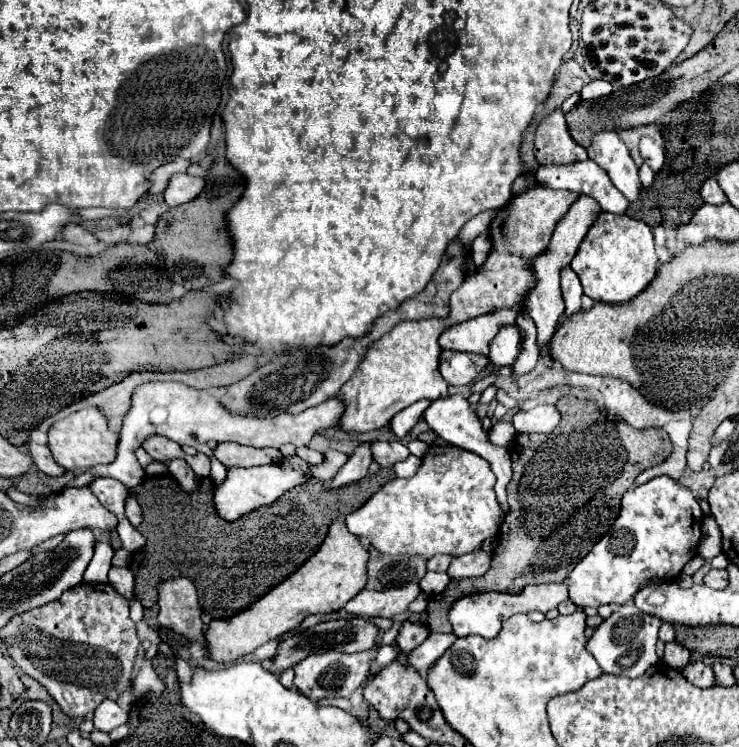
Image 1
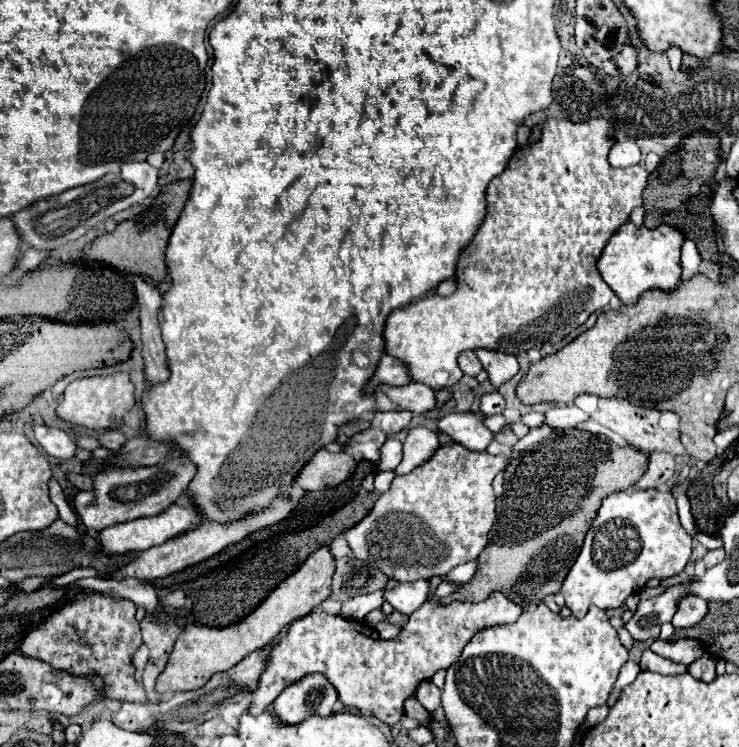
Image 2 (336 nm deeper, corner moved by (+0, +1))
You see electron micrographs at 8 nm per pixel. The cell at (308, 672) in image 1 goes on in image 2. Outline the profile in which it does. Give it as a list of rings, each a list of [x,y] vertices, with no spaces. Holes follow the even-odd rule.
[[[310,674],[284,688],[274,700],[272,710],[282,724],[300,724],[314,714],[330,716],[336,698],[336,690],[322,674]]]

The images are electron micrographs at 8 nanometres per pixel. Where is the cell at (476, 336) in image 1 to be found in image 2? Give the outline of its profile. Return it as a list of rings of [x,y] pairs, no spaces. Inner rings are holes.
[[[484,348],[476,350],[476,356],[482,362],[482,368],[490,372],[488,380],[494,388],[500,388],[504,382],[508,382],[518,372],[516,356],[496,352],[496,350],[484,350]]]

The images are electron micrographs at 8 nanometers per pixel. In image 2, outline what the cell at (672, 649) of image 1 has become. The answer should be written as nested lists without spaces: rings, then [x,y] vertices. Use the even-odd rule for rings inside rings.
[[[682,638],[682,640],[674,640],[674,642],[654,640],[650,650],[662,658],[680,662],[684,666],[690,666],[694,660],[704,656],[704,648],[702,648],[700,640],[696,640],[696,638]]]

